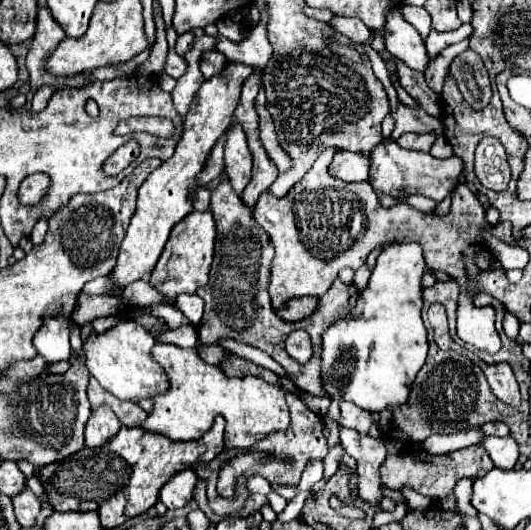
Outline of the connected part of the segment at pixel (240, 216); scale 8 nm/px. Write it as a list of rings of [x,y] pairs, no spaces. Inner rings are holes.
[[[227,179],[213,189],[211,213],[217,223],[217,241],[209,283],[197,291],[197,295],[205,301],[205,315],[199,323],[199,345],[217,345],[223,339],[233,339],[257,347],[271,355],[299,385],[301,391],[311,393],[315,397],[327,397],[327,393],[323,391],[320,367],[322,335],[335,319],[349,315],[349,309],[355,307],[359,291],[353,285],[345,285],[337,279],[331,289],[321,297],[321,309],[317,309],[311,317],[297,322],[279,319],[271,307],[267,291],[273,259],[271,239],[265,231],[259,231],[261,227],[255,223],[253,211],[235,195]],[[296,329],[304,329],[312,339],[313,355],[307,365],[297,363],[285,351],[285,339]]]

